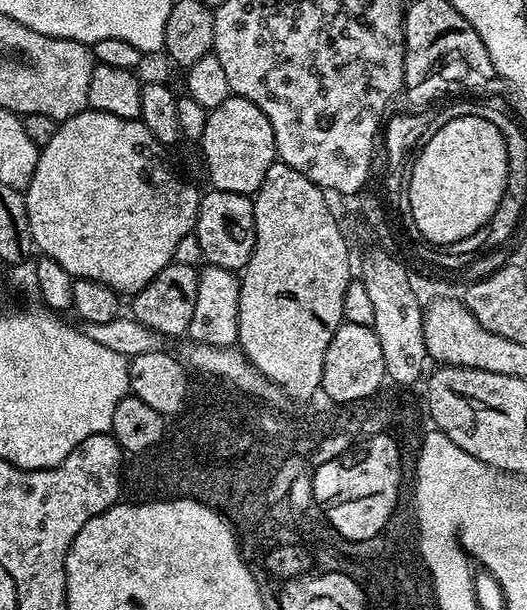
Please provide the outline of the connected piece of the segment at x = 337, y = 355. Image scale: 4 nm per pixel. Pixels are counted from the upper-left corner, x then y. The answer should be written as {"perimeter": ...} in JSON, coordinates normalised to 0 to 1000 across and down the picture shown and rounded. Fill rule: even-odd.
{"perimeter":[[[649,526],[617,579],[617,608],[609,618],[609,639],[632,659],[668,662],[683,652],[706,654],[732,625],[727,575],[719,572],[719,551],[706,534]]]}

